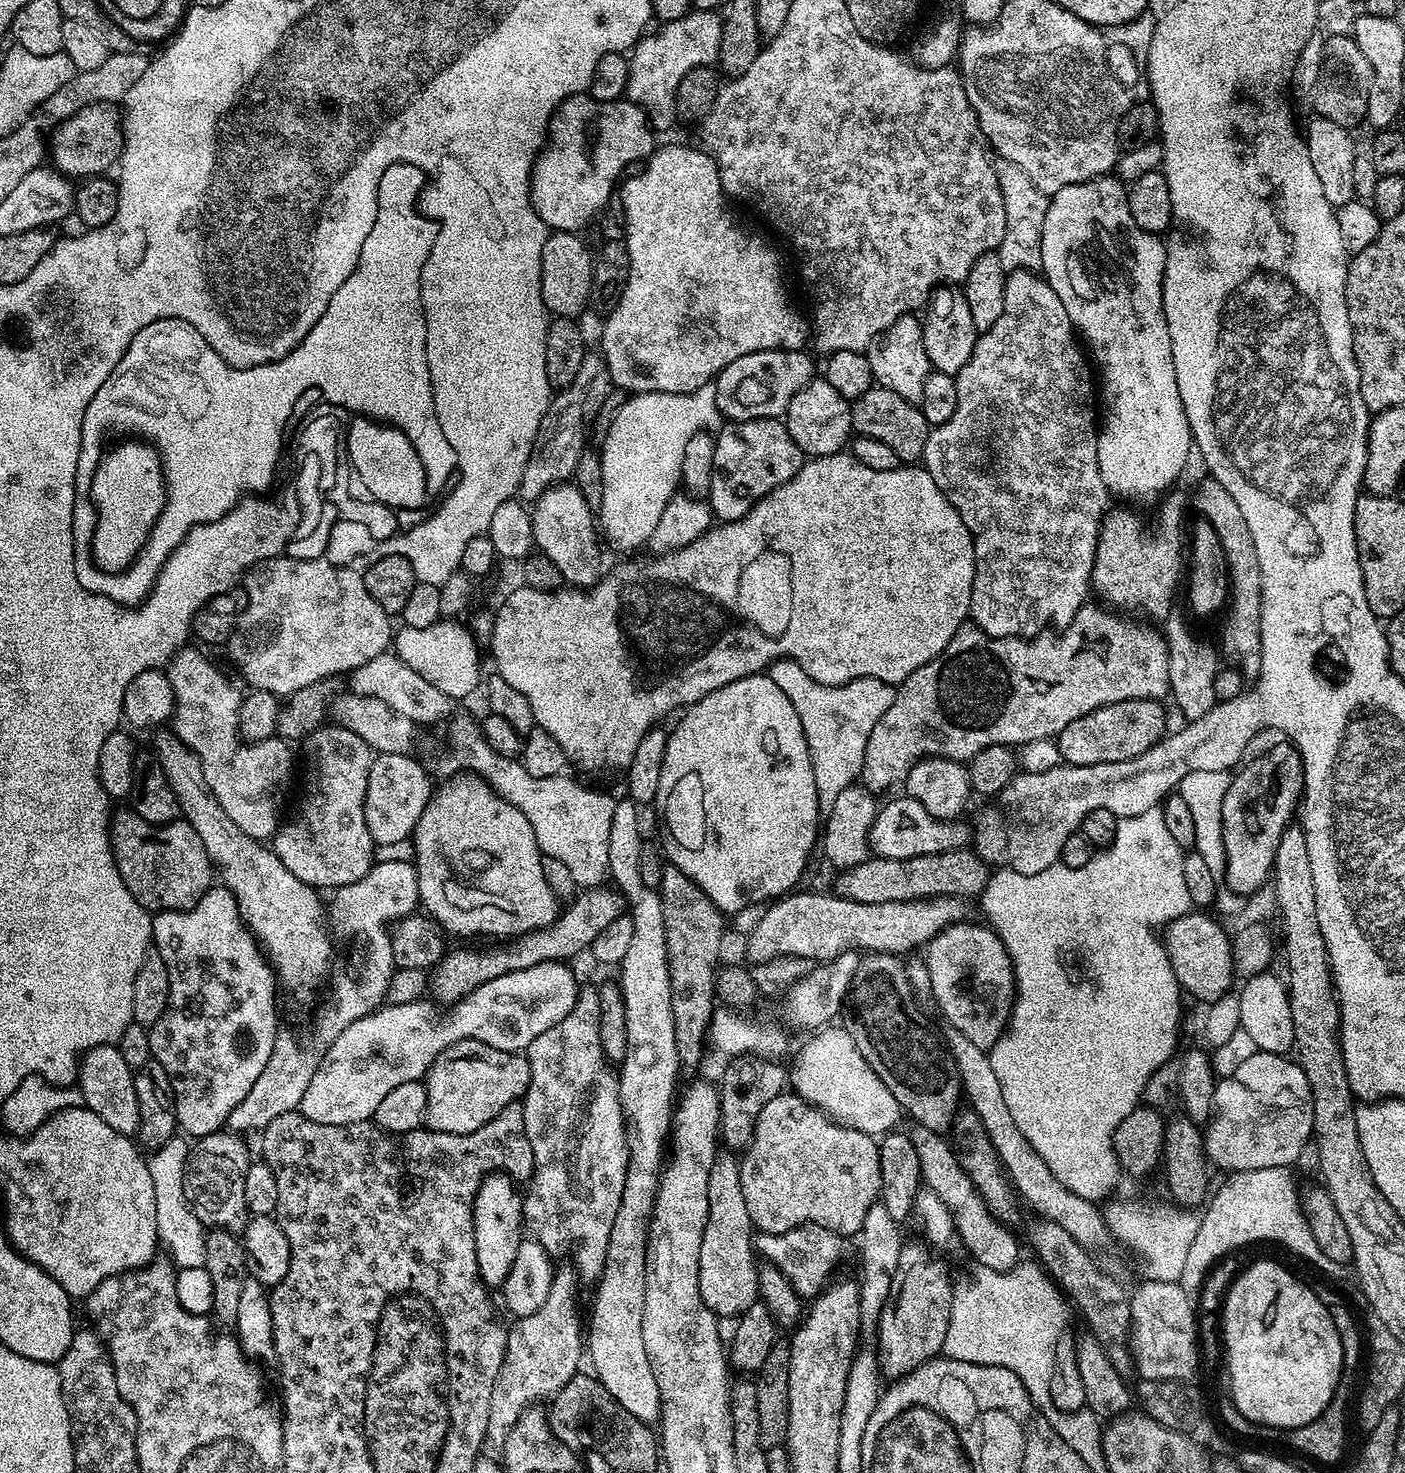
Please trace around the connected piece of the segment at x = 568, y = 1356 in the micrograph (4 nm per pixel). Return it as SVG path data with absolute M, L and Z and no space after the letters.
M571 1268L560 1269L553 1275L551 1286L552 1295L549 1301L542 1305L534 1314L519 1317L511 1325L507 1338L507 1353L504 1356L503 1365L500 1368L499 1377L491 1390L490 1414L488 1415L488 1431L491 1437L503 1438L513 1428L518 1418L523 1413L535 1407L536 1402L553 1399L564 1386L573 1379L579 1371L578 1364L584 1352L584 1340L582 1344L582 1332L580 1330L580 1316L576 1302L577 1273Z

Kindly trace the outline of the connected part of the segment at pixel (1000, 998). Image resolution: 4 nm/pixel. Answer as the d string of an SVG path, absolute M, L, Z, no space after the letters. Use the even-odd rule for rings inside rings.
M972 923L952 924L926 946L930 994L936 998L941 1014L948 1018L952 1028L961 1031L974 1045L990 1050L1008 1027L1008 1017L1012 1015L1012 959L991 927Z

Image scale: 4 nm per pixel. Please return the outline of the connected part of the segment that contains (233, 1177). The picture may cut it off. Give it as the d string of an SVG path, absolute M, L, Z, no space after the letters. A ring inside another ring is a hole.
M231 1130L212 1132L209 1136L201 1136L191 1145L188 1160L184 1163L184 1183L190 1197L190 1207L200 1223L208 1230L227 1230L239 1233L250 1219L246 1202L246 1176L250 1167L248 1148L241 1137Z

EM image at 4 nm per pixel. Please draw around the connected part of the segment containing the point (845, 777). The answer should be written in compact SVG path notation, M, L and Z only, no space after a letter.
M790 659L775 660L770 666L772 681L790 698L798 718L802 722L802 730L806 734L808 749L812 755L812 765L814 766L814 786L818 790L818 806L821 813L827 814L834 810L834 801L842 790L853 787L860 780L860 772L864 768L864 755L866 746L870 738L870 730L878 726L878 718L890 710L890 706L896 697L896 688L890 684L884 684L880 680L875 680L867 676L861 680L851 680L848 684L820 684L802 666L798 666Z

